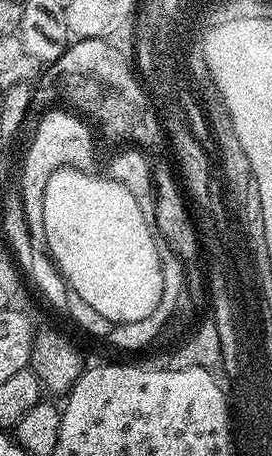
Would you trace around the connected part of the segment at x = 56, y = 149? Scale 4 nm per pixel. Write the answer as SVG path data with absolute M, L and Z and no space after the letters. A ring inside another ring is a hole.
M62 107L52 108L48 113L51 113L48 117L40 119L39 126L36 127L35 134L31 137L31 146L28 147L27 154L23 157L21 196L25 207L25 219L33 231L41 231L45 227L43 196L45 195L45 183L49 183L49 175L53 175L53 171L64 163L70 162L67 160L70 159L74 149L91 149L95 145L88 122L80 116Z

